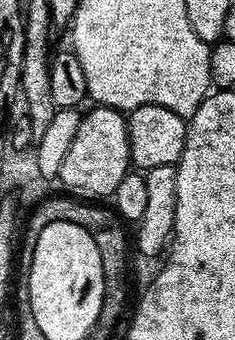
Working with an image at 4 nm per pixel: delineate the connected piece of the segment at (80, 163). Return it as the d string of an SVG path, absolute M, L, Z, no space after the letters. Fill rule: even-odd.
M94 105L92 109L82 113L79 133L67 151L67 157L63 159L59 182L78 200L109 200L112 199L115 187L123 181L123 176L131 173L127 136L129 123L122 111L111 106Z

